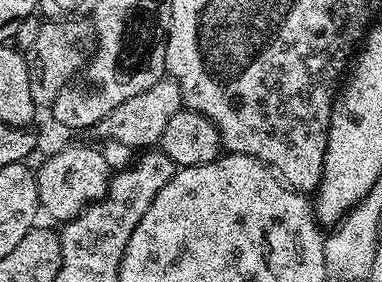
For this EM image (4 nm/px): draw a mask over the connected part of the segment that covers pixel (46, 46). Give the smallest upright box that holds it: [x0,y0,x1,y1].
[27,19,96,107]

